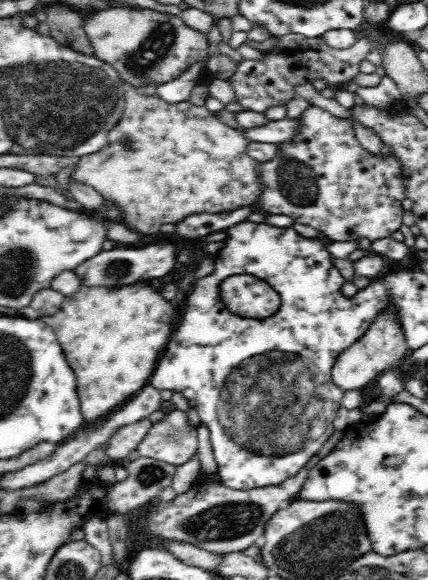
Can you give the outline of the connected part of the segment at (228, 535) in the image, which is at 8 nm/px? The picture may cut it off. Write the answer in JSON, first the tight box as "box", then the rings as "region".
{"box":[143,430,344,554],"region":[[[344,430],[334,431],[333,435],[323,444],[321,451],[305,465],[303,471],[299,471],[297,477],[269,489],[256,488],[251,490],[233,490],[220,483],[214,476],[208,479],[199,477],[193,483],[189,492],[177,494],[171,502],[157,499],[151,503],[145,517],[143,517],[143,532],[149,536],[158,537],[165,542],[181,542],[193,544],[206,549],[211,553],[228,554],[260,543],[265,525],[273,511],[277,507],[285,508],[295,501],[295,497],[301,491],[307,473],[319,459],[329,455],[333,448],[344,438]]]}

